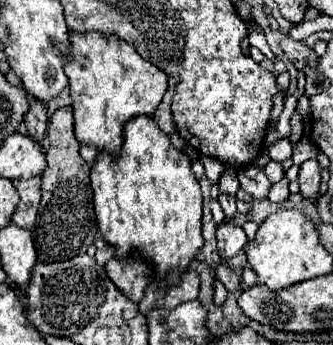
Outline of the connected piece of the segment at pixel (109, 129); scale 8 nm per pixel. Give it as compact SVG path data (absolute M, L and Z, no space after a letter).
M95 31L69 35L73 61L67 65L65 73L73 99L75 137L83 145L93 145L117 157L123 145L125 123L137 115L153 117L167 91L167 77L119 37L105 37Z

